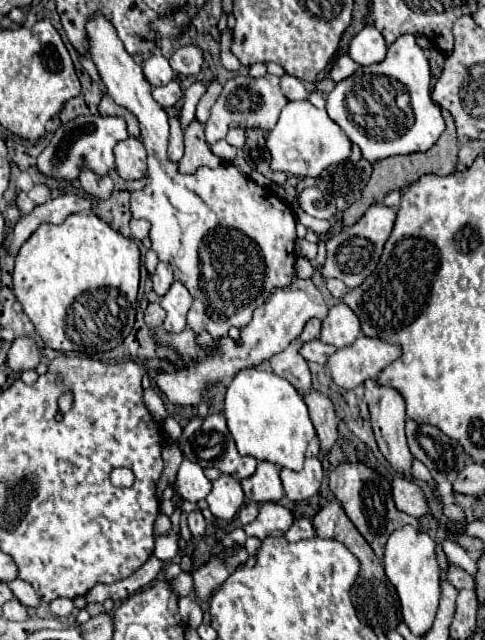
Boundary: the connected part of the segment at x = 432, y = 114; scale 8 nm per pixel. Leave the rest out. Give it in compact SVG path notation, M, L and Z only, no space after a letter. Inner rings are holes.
M405 33L389 45L385 61L361 67L351 77L339 81L327 97L327 113L345 131L345 135L359 145L363 157L371 163L391 155L427 151L445 131L439 105L431 99L429 61L413 33ZM397 97L409 99L397 101ZM381 103L385 103L385 109ZM397 105L411 109L413 117L397 117Z

